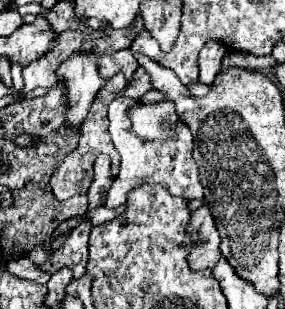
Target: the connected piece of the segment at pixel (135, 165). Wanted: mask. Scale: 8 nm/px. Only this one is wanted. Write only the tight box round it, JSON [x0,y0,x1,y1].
[106,98,204,208]

